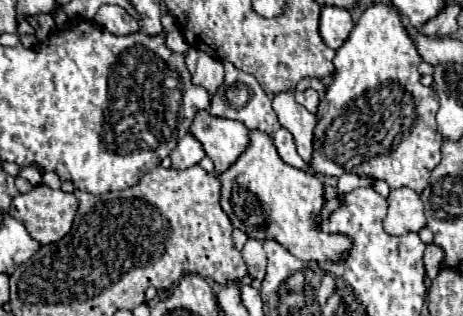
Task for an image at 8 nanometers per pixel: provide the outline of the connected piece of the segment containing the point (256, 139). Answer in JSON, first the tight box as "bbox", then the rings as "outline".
{"bbox":[218,131,350,261],"outline":[[[250,131],[250,143],[230,169],[218,175],[222,183],[222,209],[230,217],[232,225],[242,229],[248,237],[276,239],[290,253],[304,261],[338,261],[350,247],[346,235],[328,235],[314,225],[312,215],[320,211],[324,203],[322,179],[318,175],[304,173],[286,165],[272,143],[268,133]]]}

